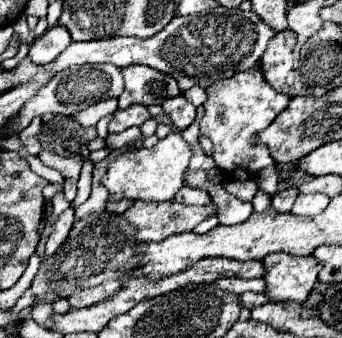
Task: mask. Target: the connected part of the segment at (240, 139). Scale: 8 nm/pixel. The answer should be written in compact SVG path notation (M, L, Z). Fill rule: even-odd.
M256 67L234 73L234 77L218 81L206 91L208 91L208 101L204 103L206 115L200 121L200 135L210 137L210 141L214 143L212 159L216 167L236 179L246 179L274 165L268 147L260 145L254 139L254 133L266 129L288 107L290 97L270 87L268 81L262 77L262 71ZM236 171L248 171L248 173L236 173Z

